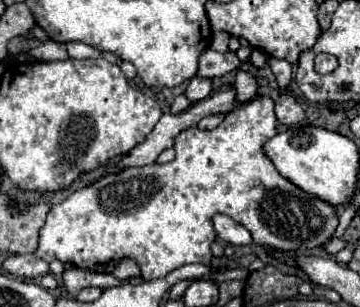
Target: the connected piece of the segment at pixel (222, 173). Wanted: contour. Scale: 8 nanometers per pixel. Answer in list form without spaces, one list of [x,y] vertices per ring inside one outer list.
[[[257,95],[247,105],[227,113],[225,121],[213,131],[189,127],[177,135],[175,159],[171,163],[153,163],[131,167],[117,175],[105,175],[93,185],[77,189],[63,203],[51,207],[39,233],[39,249],[35,255],[49,263],[59,259],[61,263],[69,261],[79,269],[101,273],[111,273],[123,257],[131,257],[141,265],[143,279],[161,279],[189,263],[209,265],[213,245],[211,217],[215,213],[225,213],[231,219],[241,221],[257,245],[267,245],[277,251],[307,251],[325,245],[339,223],[335,207],[301,191],[277,173],[261,151],[261,145],[275,133],[277,119],[273,117],[273,99],[267,95]]]

